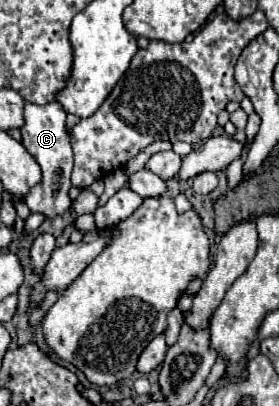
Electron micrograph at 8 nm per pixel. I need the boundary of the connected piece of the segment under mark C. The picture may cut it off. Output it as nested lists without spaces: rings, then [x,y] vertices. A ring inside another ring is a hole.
[[[56,101],[46,103],[46,105],[26,103],[24,119],[26,119],[26,125],[20,129],[22,143],[42,169],[42,181],[36,187],[32,187],[32,191],[28,191],[26,205],[30,207],[32,213],[40,213],[46,219],[54,219],[54,217],[64,215],[72,205],[72,199],[68,195],[72,189],[72,183],[70,183],[72,145],[70,145],[70,135],[66,129],[66,111]]]

